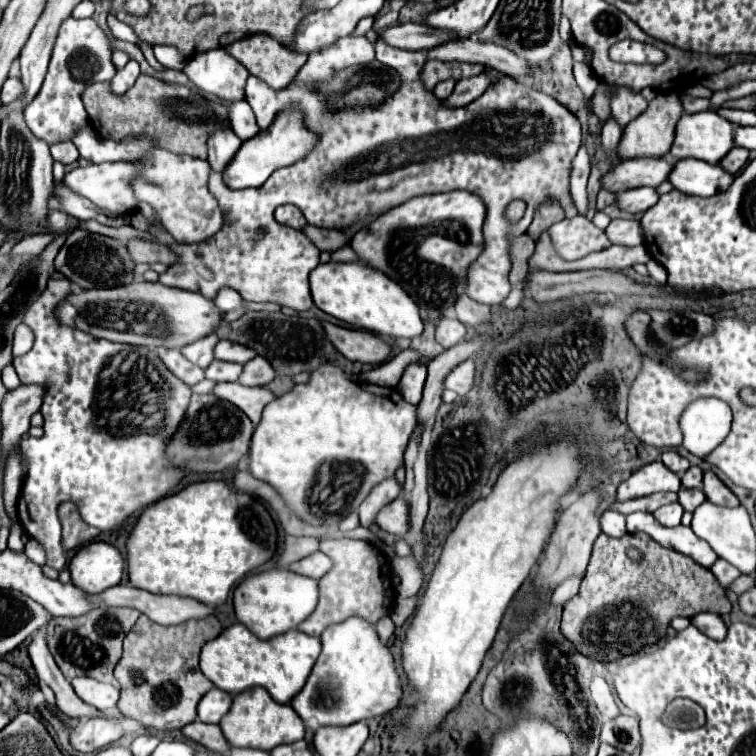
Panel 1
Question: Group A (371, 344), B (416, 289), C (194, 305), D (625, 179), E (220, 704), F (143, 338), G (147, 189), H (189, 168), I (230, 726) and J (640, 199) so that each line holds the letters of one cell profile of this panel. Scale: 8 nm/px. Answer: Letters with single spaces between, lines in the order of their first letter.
A
B
C F
D
E
G H
I
J

